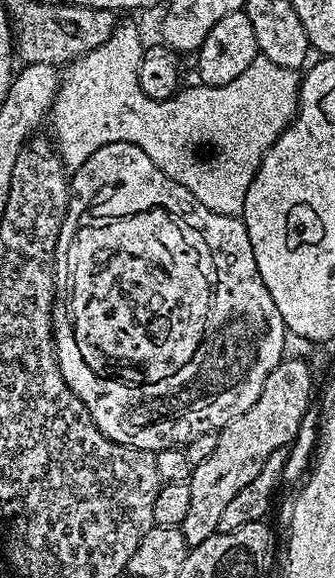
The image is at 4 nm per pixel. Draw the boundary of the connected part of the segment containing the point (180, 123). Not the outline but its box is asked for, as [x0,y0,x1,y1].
[48,23,297,217]

